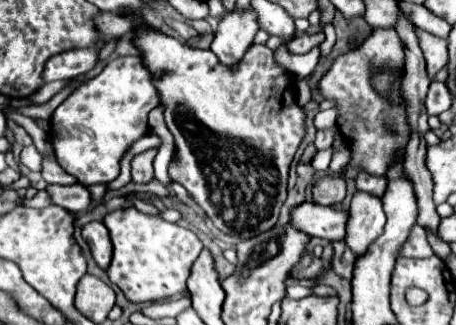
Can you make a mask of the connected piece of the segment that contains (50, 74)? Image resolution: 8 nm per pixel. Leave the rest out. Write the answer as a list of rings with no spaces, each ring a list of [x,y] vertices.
[[[73,49],[73,51],[59,53],[47,59],[41,77],[43,81],[57,81],[57,79],[73,79],[85,75],[95,67],[97,53],[99,51],[95,49]]]

